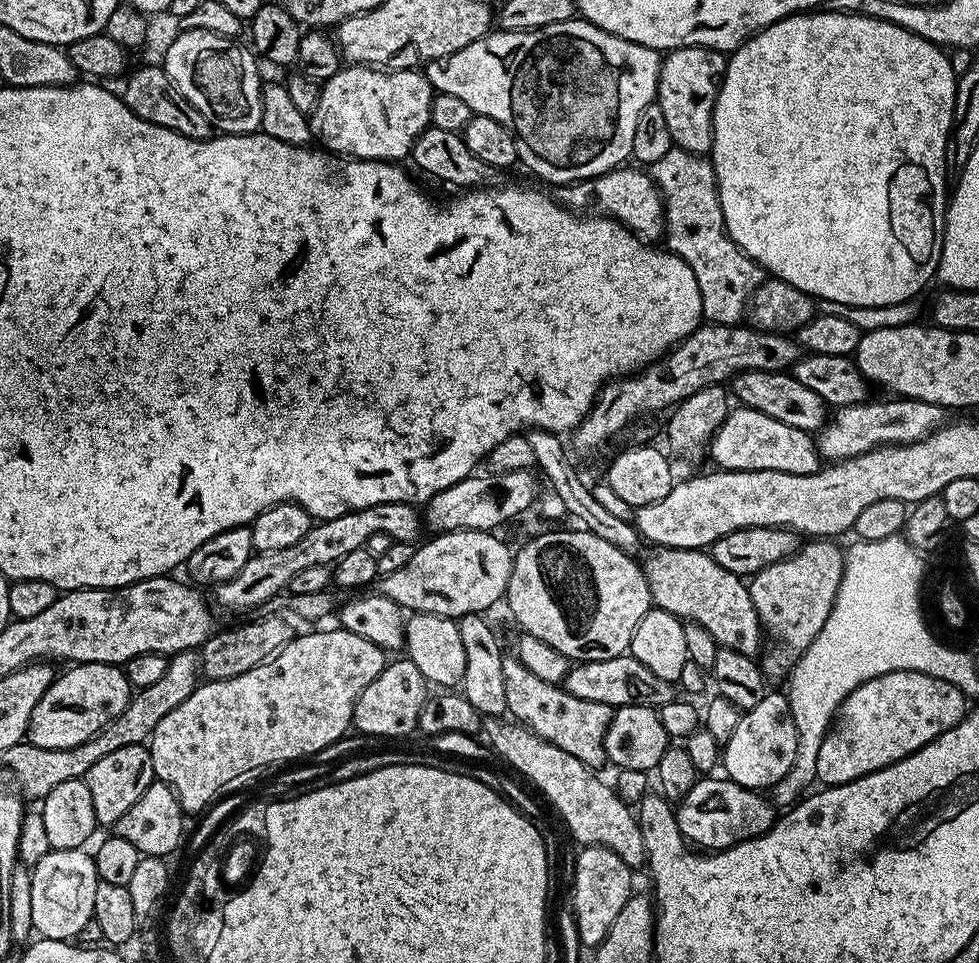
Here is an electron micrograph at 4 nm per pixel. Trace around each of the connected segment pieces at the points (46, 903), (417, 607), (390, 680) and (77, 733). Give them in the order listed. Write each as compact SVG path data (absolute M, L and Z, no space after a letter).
M52 849L32 871L30 910L33 931L41 938L71 941L93 916L95 891L99 884L95 857L85 849Z
M458 530L457 532L441 532L433 535L432 540L428 540L423 545L417 547L416 553L410 558L410 562L406 562L406 566L402 566L402 570L394 570L394 574L386 574L382 577L378 584L379 595L390 598L394 602L398 602L398 606L407 610L409 613L425 612L426 614L434 614L435 616L447 616L449 618L459 618L464 615L474 615L476 613L487 613L487 608L492 608L496 603L505 599L508 591L508 583L510 582L510 574L512 573L512 558L514 555L513 549L507 548L502 541L499 540L499 535L492 532L479 532L478 530Z
M407 658L385 663L384 668L362 690L356 700L352 722L355 731L365 732L368 736L408 736L417 731L416 723L422 714L422 706L426 699L426 681L418 666Z
M72 664L53 679L52 685L38 698L34 714L30 714L27 743L42 750L66 750L82 746L126 710L134 689L123 667L115 664Z

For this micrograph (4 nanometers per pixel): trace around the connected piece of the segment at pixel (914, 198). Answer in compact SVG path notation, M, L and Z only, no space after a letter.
M809 10L797 12L795 16L787 16L770 26L766 26L761 32L755 32L745 44L737 46L735 52L727 57L724 65L724 80L720 83L720 93L714 106L712 115L712 151L710 159L712 169L718 182L718 194L722 206L722 218L726 222L726 230L730 238L755 264L760 265L769 277L784 280L790 286L802 290L806 295L817 301L829 300L832 304L849 304L852 308L888 308L891 304L904 304L911 296L916 296L928 283L932 276L937 275L940 267L940 255L944 249L944 217L946 215L946 192L944 196L944 175L950 172L948 162L948 141L952 135L952 115L954 114L954 102L956 101L957 69L952 69L948 61L949 53L943 47L923 40L918 34L910 34L910 30L902 30L902 26L894 26L894 22L886 22L869 16L855 16L854 14L838 14L827 10Z

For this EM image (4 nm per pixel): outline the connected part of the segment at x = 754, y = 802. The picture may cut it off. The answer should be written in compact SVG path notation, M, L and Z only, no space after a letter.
M724 776L697 779L686 798L678 802L675 813L677 831L683 833L689 843L694 842L710 852L724 851L742 841L760 837L769 832L778 819L778 809L767 795L738 786Z

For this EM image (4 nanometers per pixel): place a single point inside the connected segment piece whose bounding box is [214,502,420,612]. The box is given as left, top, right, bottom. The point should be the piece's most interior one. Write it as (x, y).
(266, 574)

